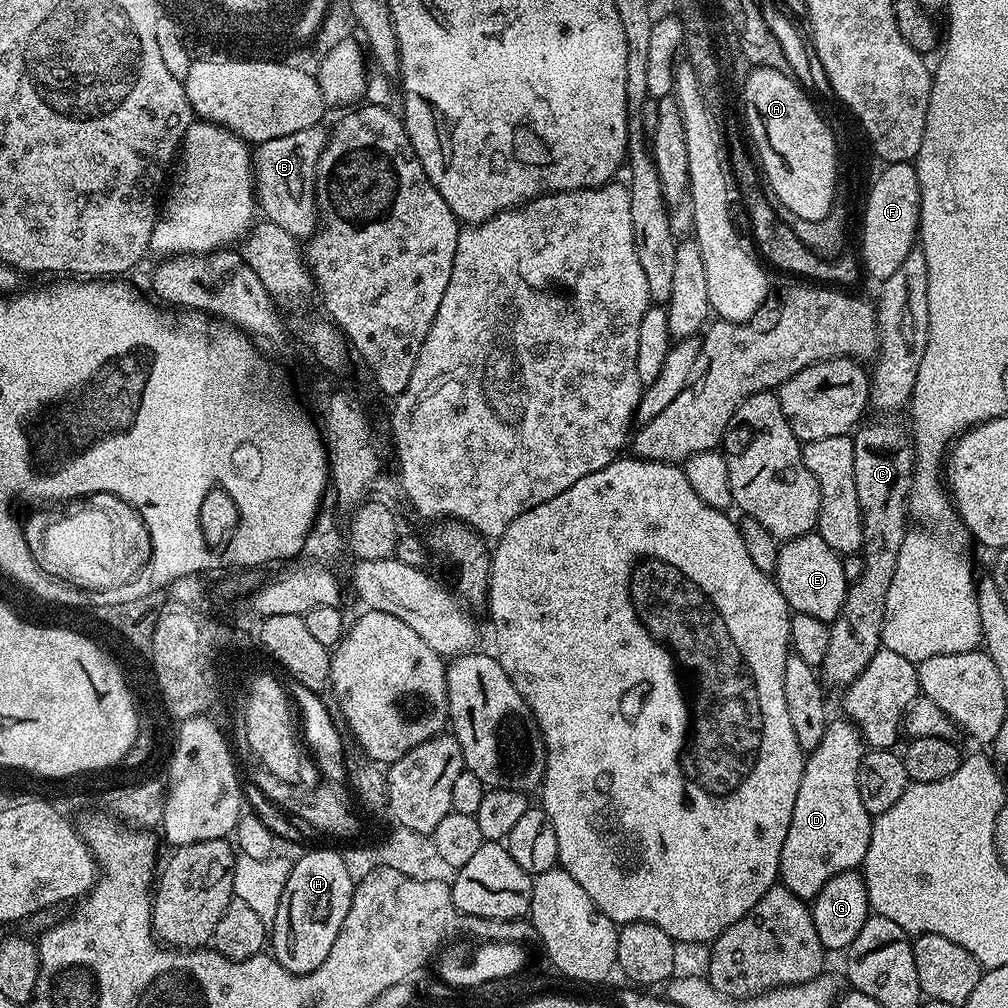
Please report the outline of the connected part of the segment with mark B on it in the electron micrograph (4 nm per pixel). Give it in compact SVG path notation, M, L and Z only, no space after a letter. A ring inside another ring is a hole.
M317 126L298 130L298 134L270 138L254 148L255 197L259 211L264 211L267 220L297 238L307 238L318 228L316 169L329 137L329 133L322 129Z

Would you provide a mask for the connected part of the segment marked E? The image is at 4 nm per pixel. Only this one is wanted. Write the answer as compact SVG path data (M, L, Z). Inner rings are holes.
M815 530L781 543L774 579L793 613L810 614L810 618L825 622L835 620L840 613L850 583L844 573L841 553L826 546L826 542Z

